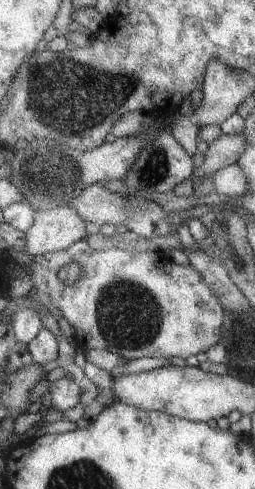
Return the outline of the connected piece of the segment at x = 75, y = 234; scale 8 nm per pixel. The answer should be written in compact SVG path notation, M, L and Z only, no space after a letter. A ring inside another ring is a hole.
M67 206L36 210L33 226L25 233L25 254L36 257L68 249L88 236L85 222Z

